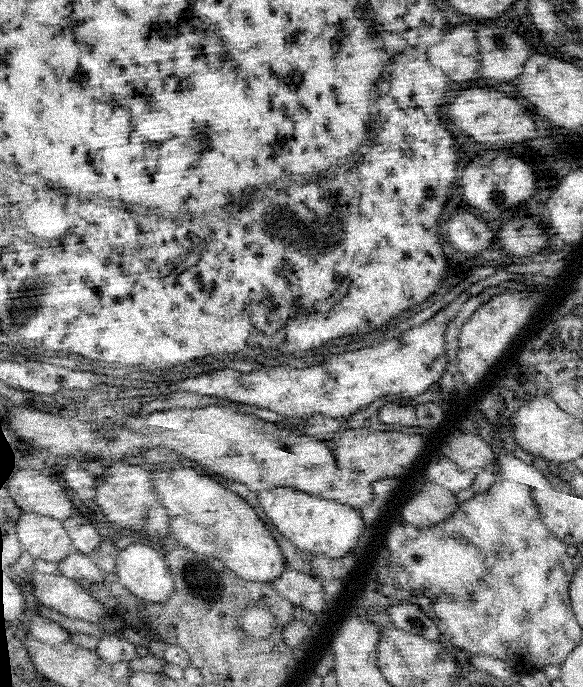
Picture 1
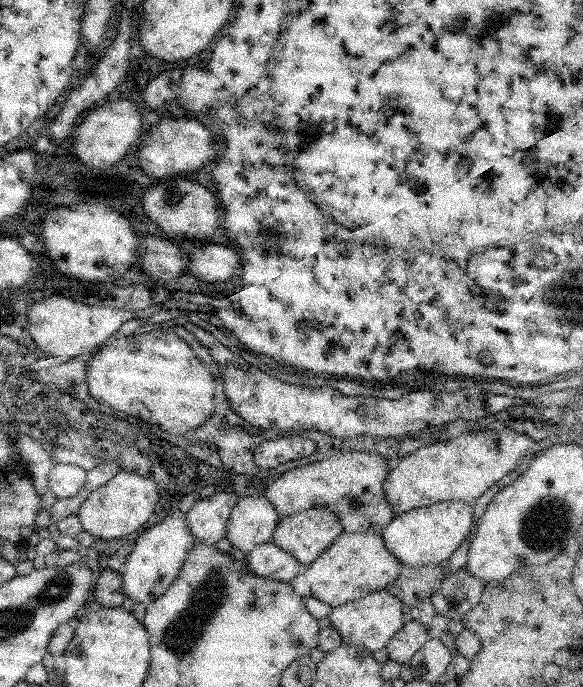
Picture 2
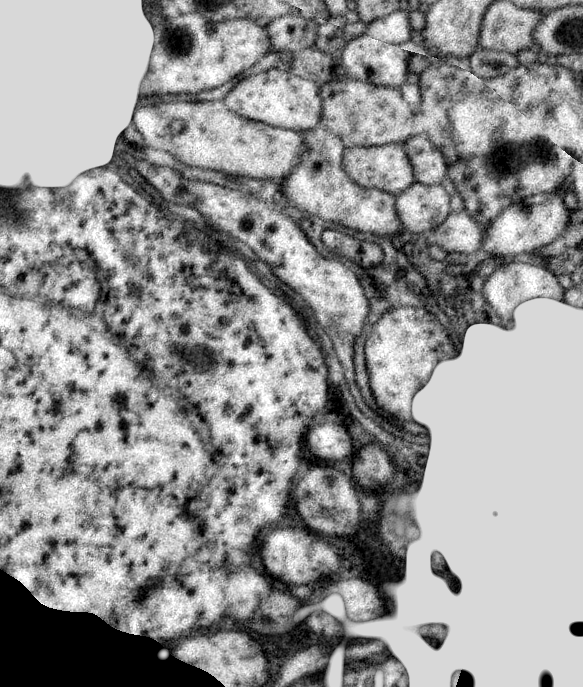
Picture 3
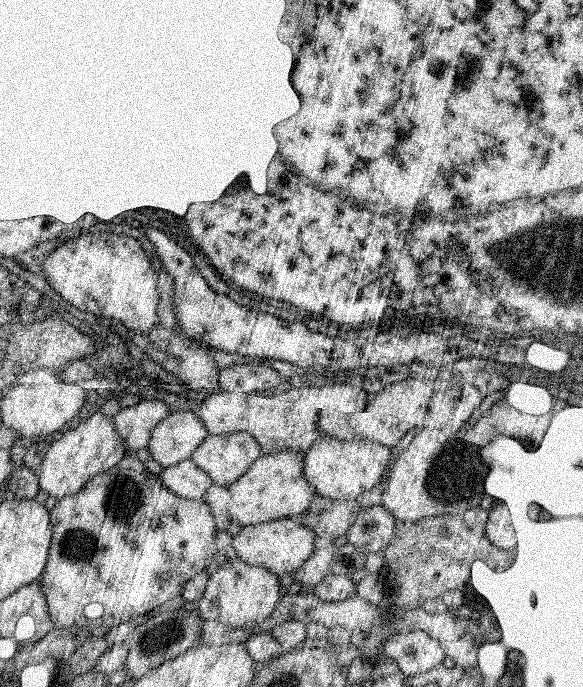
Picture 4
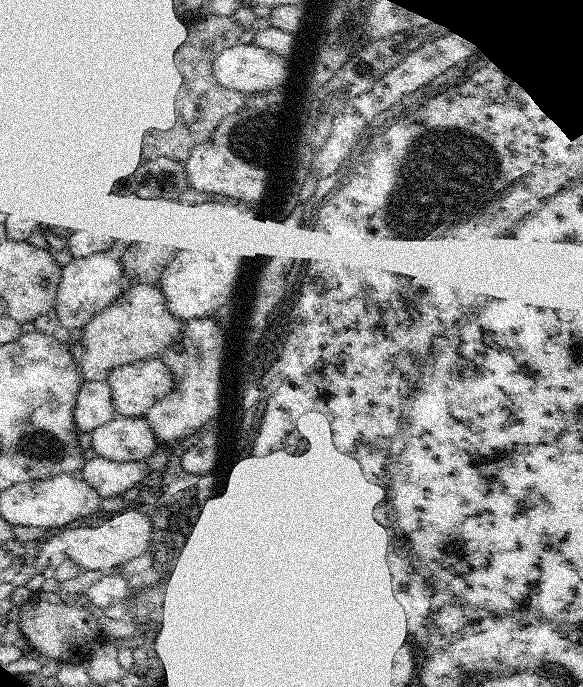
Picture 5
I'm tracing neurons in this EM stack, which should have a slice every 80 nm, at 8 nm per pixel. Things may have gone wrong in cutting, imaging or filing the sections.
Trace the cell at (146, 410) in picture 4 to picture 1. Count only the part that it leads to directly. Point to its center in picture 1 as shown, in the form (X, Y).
(469, 452)

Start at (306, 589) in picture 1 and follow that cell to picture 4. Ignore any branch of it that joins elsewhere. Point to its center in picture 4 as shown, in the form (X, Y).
(373, 530)

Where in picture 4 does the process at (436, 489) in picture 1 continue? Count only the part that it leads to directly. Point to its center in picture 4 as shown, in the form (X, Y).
(187, 479)

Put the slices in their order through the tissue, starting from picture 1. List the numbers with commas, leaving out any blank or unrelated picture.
1, 3, 2, 5, 4

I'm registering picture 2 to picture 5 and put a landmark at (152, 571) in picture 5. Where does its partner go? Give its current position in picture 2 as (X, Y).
(110, 456)

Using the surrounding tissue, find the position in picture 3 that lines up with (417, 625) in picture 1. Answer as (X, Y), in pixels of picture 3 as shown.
(499, 62)

